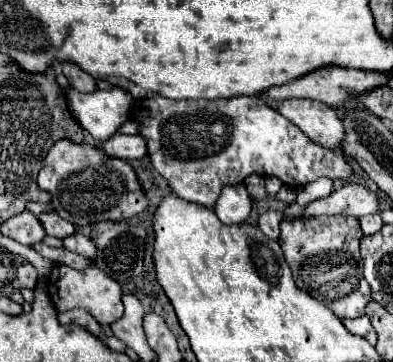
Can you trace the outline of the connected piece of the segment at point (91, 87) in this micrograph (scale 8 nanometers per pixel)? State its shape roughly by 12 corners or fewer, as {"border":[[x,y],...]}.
{"border":[[63,62],[63,74],[75,90],[97,90],[97,80],[79,66]]}

